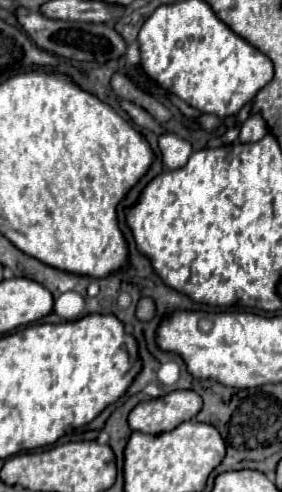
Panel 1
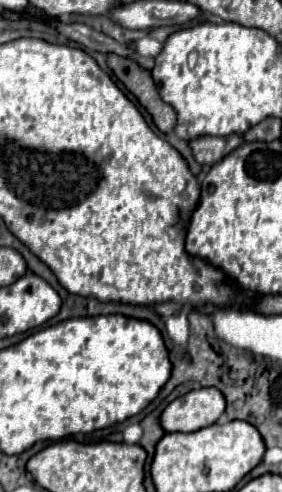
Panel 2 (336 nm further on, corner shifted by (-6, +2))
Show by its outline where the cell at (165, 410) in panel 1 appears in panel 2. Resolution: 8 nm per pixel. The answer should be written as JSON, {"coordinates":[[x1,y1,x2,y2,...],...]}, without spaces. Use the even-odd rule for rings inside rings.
{"coordinates":[[202,387,174,399,162,411,160,425,164,431,198,431,216,423,224,409,226,399,216,387]]}

